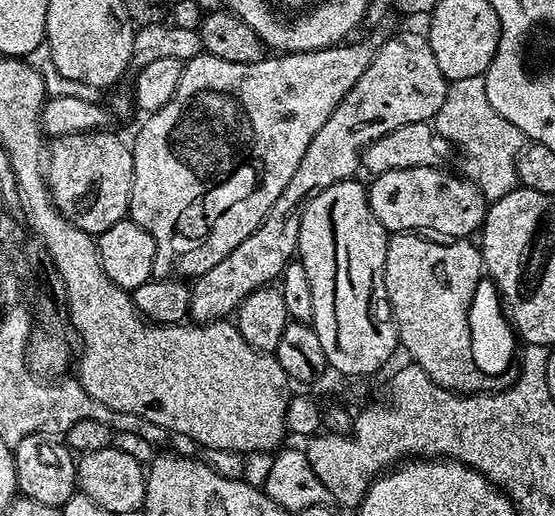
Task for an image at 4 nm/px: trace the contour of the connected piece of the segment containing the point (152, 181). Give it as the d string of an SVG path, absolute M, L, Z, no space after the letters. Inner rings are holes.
M372 29L365 39L360 39L357 43L353 41L345 42L343 45L333 45L324 47L321 51L294 51L281 54L279 57L265 57L262 61L251 63L250 65L238 65L234 61L222 61L222 57L203 53L194 57L192 60L183 64L181 79L178 81L176 95L168 104L151 112L147 116L145 123L141 125L140 132L136 135L136 140L131 140L132 160L134 161L134 177L132 178L132 196L128 206L128 215L138 226L150 233L154 239L154 245L157 246L156 260L153 263L152 274L157 279L171 279L173 277L198 277L206 273L206 269L214 269L222 257L228 256L233 249L238 249L258 225L270 213L274 201L278 201L278 196L282 194L282 189L290 185L290 177L294 177L294 169L298 169L298 161L306 157L306 148L310 141L314 141L314 133L326 125L330 113L346 97L350 89L354 89L354 81L366 73L366 65L378 53L378 49L384 44L386 38L383 30Z

